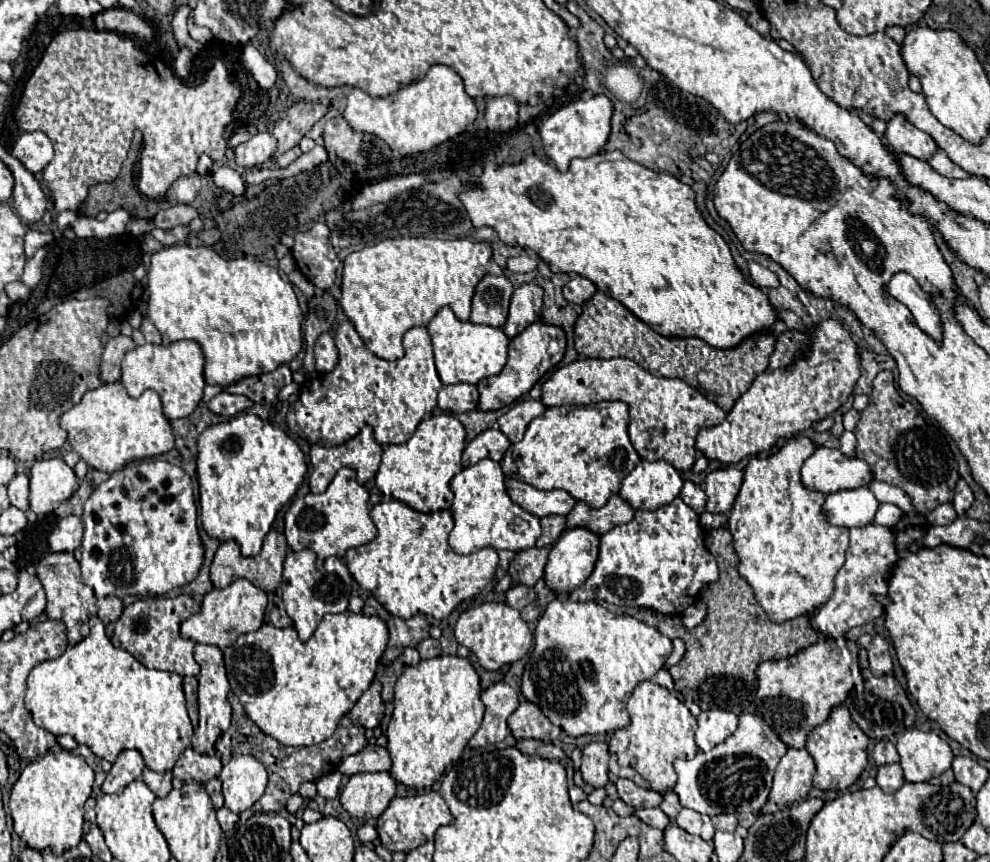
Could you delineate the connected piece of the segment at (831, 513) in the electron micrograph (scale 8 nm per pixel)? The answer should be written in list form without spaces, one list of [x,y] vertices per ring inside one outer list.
[[[869,488],[843,490],[837,494],[827,494],[823,510],[827,520],[835,526],[867,526],[875,520],[879,500],[873,496]]]

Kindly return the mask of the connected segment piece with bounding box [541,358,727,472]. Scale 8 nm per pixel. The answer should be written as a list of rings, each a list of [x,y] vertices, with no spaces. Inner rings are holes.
[[[581,358],[557,368],[543,384],[541,402],[545,406],[593,404],[601,400],[621,400],[631,410],[629,438],[643,460],[665,460],[679,472],[689,472],[695,464],[695,436],[701,428],[717,426],[725,420],[725,412],[707,400],[697,388],[679,378],[657,378],[629,358],[593,360]]]

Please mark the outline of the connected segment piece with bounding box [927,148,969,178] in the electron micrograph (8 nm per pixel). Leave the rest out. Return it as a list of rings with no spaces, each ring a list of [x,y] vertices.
[[[937,148],[937,152],[927,160],[931,164],[931,168],[935,168],[941,176],[947,176],[947,178],[967,178],[969,174],[965,170],[961,170],[955,162],[949,160],[949,156]]]

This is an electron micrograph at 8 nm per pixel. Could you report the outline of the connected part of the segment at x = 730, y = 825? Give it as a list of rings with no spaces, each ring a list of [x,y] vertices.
[[[719,814],[719,816],[713,816],[713,826],[715,830],[733,832],[737,828],[737,818],[733,814]]]

